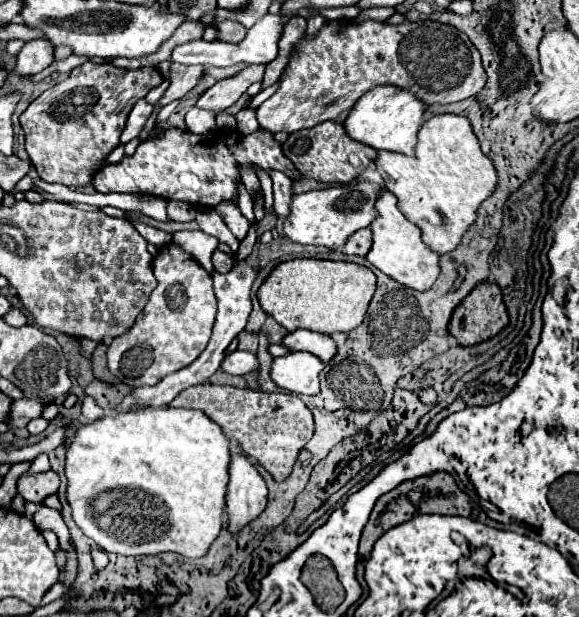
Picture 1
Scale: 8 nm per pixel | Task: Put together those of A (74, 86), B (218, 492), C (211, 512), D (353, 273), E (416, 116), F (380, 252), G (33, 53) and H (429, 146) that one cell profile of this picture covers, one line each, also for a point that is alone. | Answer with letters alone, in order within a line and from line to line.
A
B C
D
E
F
G
H

